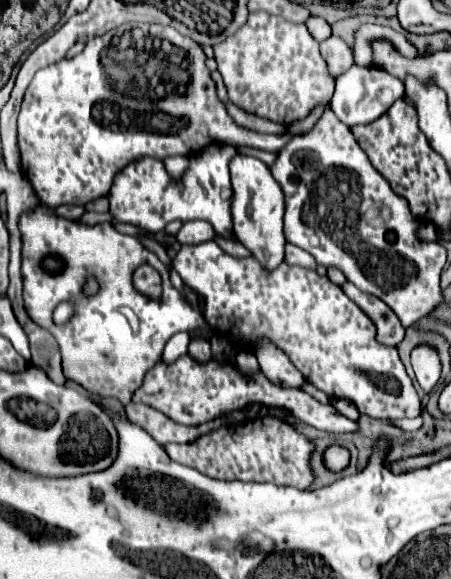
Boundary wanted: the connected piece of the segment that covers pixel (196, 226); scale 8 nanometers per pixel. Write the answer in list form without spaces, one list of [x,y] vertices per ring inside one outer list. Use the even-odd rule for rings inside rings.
[[[188,221],[182,225],[182,229],[176,233],[178,243],[188,243],[188,245],[196,245],[200,241],[208,241],[214,239],[214,229],[212,225],[208,225],[206,221]]]

